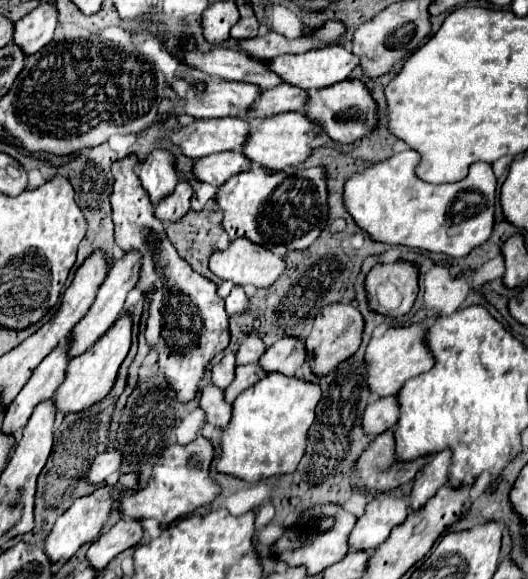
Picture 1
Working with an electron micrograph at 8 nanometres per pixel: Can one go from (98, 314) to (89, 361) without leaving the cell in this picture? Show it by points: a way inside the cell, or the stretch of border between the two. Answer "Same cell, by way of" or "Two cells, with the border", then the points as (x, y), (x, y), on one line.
Two cells, with the border (71, 358), (86, 352), (92, 344), (96, 343), (96, 340), (99, 340), (112, 327), (112, 324), (118, 320), (123, 312)

